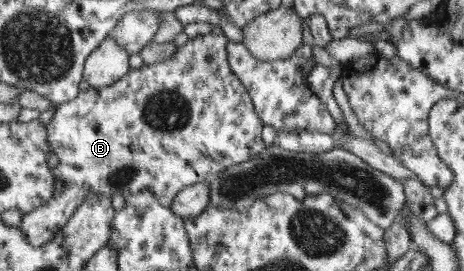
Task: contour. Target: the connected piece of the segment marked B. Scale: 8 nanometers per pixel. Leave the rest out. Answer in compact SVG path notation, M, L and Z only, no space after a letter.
M213 32L189 38L188 42L177 47L174 50L174 54L167 60L154 62L154 64L150 65L144 64L138 69L130 69L120 80L110 86L99 89L90 87L86 91L81 91L80 96L74 98L74 100L56 105L51 119L45 124L51 153L49 154L49 167L56 177L62 180L66 189L58 196L58 199L49 201L42 208L34 210L32 213L23 214L18 228L24 234L26 242L30 242L32 246L40 246L53 240L58 233L62 232L69 219L73 217L73 213L78 209L82 199L90 194L103 194L103 196L111 198L115 194L122 194L127 197L150 192L158 199L158 202L170 207L178 194L186 187L191 187L198 182L204 182L211 174L223 172L225 169L234 167L242 162L249 162L259 152L262 153L266 148L266 142L262 142L262 138L260 138L264 123L257 114L253 102L250 102L250 96L248 96L246 88L241 83L241 79L234 74L233 68L230 66L229 51L226 50L226 45L229 44L229 41L224 34L217 35Z

